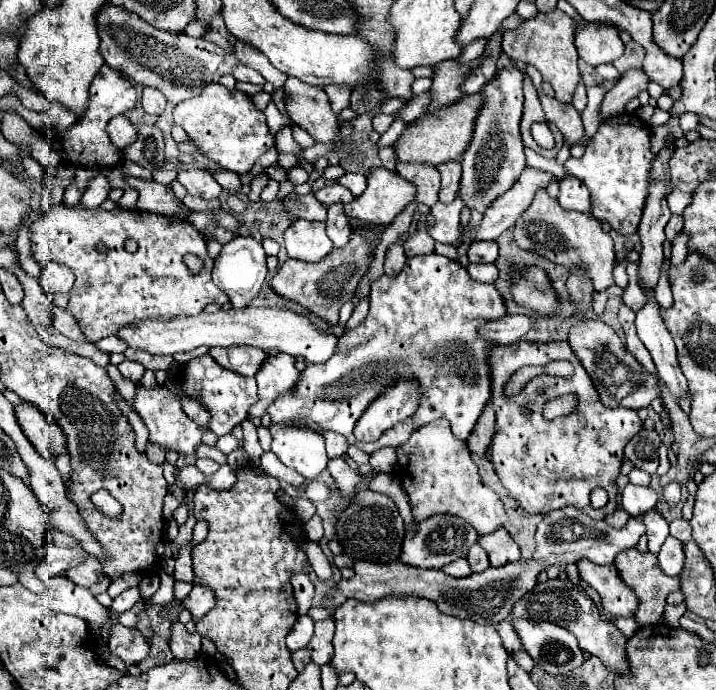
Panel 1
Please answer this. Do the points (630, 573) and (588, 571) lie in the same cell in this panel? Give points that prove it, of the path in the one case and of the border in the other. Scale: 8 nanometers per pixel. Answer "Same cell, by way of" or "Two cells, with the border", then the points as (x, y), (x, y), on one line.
Two cells, with the border (613, 564), (618, 569), (621, 581), (637, 596), (638, 610), (636, 615)

